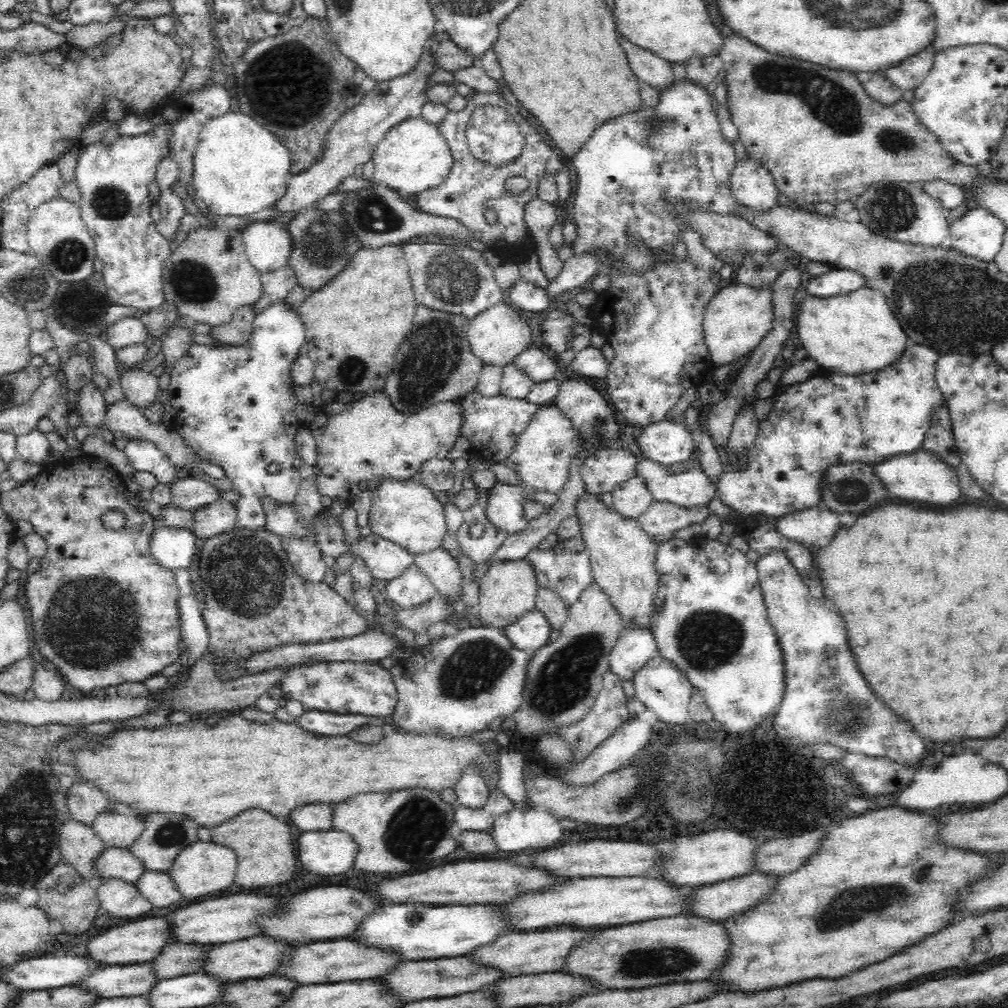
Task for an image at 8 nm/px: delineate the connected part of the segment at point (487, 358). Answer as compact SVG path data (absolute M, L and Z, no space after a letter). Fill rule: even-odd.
M502 301L470 319L467 328L467 339L472 353L486 365L503 366L513 364L514 358L530 346L532 331L526 323L526 317L518 314Z

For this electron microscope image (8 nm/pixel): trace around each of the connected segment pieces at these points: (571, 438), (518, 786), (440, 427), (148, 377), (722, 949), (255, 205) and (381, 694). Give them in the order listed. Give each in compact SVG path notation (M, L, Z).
M548 404L537 410L526 430L518 436L516 444L513 454L506 458L504 464L520 475L521 480L530 487L530 492L546 491L552 494L563 490L569 478L570 462L573 462L574 456L586 450L582 434L574 429L570 418L555 404Z
M508 745L500 748L499 751L499 780L498 786L510 798L522 798L522 790L526 790L524 780L522 780L522 752L510 750Z
M383 391L368 393L355 402L338 402L334 406L326 406L326 410L317 413L313 421L307 425L314 437L314 451L317 459L314 461L315 485L322 496L344 498L352 501L360 492L368 490L368 480L374 476L384 476L386 479L415 478L422 464L432 459L443 459L450 455L454 442L461 434L465 414L462 405L456 401L439 402L412 414L402 414L394 408L390 399Z
M128 368L120 374L120 377L124 396L132 405L144 410L156 402L156 395L160 389L158 377L151 372L141 368Z
M690 914L595 930L597 933L587 941L574 946L558 973L581 977L604 991L697 981L721 967L730 950L729 938L720 921Z
M240 110L225 112L222 116L210 119L199 132L198 142L194 151L193 158L193 180L191 185L196 190L196 197L200 199L212 215L220 216L250 216L251 214L258 213L266 208L274 207L285 195L290 180L289 171L291 168L290 149L284 145L280 138L268 130L268 126L256 122L250 115L242 114Z
M317 662L299 666L280 680L278 687L286 700L298 700L304 710L390 718L398 702L393 675L382 662Z

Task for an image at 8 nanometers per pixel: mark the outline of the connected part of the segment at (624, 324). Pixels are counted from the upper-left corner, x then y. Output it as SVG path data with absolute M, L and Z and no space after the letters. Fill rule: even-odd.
M684 232L683 241L688 248L688 258L678 260L662 259L642 274L634 274L630 270L612 268L610 286L604 292L604 300L598 300L590 308L590 316L594 320L596 332L600 332L616 352L612 364L608 364L606 374L608 396L612 398L612 406L636 426L645 427L665 419L666 413L680 400L680 396L688 388L699 387L707 372L716 368L706 349L702 319L705 318L706 306L713 300L721 285L712 282L712 272L716 274L725 262L706 249L702 237L694 232Z

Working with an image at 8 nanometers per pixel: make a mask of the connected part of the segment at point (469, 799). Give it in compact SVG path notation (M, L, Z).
M466 767L458 777L453 792L461 797L464 806L472 809L482 808L489 797L489 789L484 780L478 767Z

